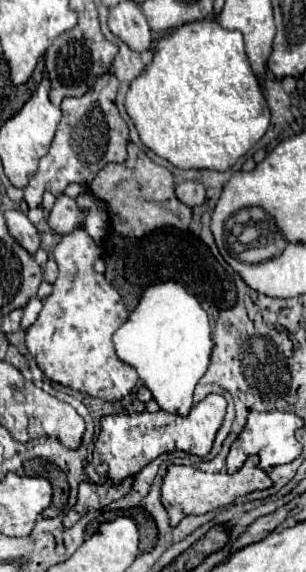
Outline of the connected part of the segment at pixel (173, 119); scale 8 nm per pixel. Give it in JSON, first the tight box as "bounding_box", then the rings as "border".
{"bounding_box":[126,19,270,171],"border":[[[214,19],[184,23],[180,29],[158,41],[152,65],[130,85],[126,111],[142,143],[180,169],[228,171],[256,141],[262,139],[270,125],[270,109],[258,79],[248,65],[242,33],[228,31]]]}

